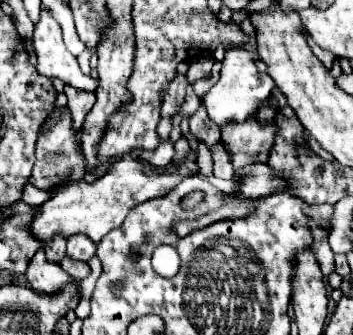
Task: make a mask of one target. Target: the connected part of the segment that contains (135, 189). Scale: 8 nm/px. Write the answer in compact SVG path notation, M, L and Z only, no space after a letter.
M126 155L124 161L112 165L108 169L108 173L94 183L78 181L78 183L70 183L70 185L60 185L56 191L50 193L50 199L44 205L36 207L32 223L30 223L30 231L42 245L46 245L56 235L70 237L70 235L78 235L78 233L82 233L82 235L90 237L94 243L98 243L106 233L110 233L112 229L122 225L122 221L126 219L126 215L132 207L136 207L148 199L166 195L184 177L198 173L194 155L188 155L186 163L182 167L174 169L168 165L166 169L168 169L168 173L164 173L160 177L146 177L140 163L134 161L134 155Z

